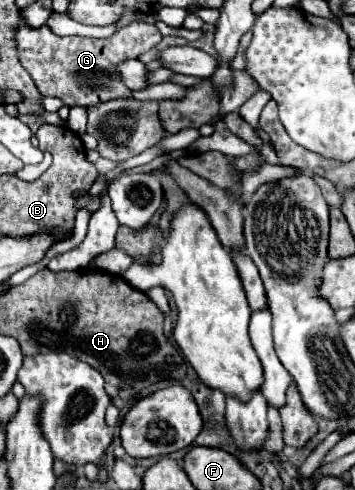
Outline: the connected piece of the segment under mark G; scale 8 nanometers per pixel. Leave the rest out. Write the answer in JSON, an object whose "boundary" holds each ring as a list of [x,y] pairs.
{"boundary":[[[24,21],[16,33],[18,57],[22,67],[34,79],[38,91],[46,97],[58,97],[68,107],[90,107],[108,99],[130,97],[130,89],[114,75],[114,67],[122,61],[136,59],[140,53],[156,47],[162,41],[156,25],[144,21],[132,21],[118,29],[110,39],[86,39],[86,37],[58,37],[48,27],[30,29]]]}

